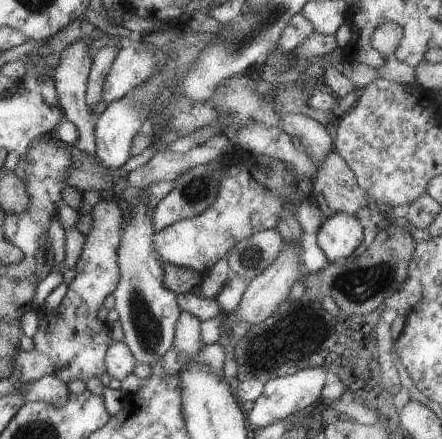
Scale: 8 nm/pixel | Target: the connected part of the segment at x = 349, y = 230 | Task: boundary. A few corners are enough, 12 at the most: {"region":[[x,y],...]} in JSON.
{"region":[[356,215],[326,218],[317,243],[330,263],[357,254],[364,228]]}

